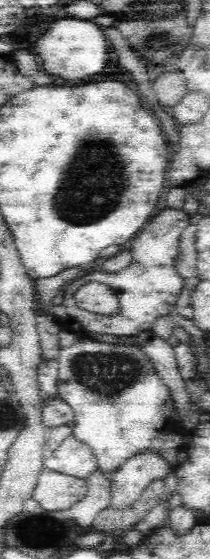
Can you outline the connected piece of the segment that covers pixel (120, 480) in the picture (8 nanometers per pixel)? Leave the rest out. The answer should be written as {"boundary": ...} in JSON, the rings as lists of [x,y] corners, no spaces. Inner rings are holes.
{"boundary":[[[147,448],[137,456],[127,458],[127,462],[123,462],[111,474],[111,506],[127,508],[135,504],[135,500],[153,480],[165,480],[169,472],[169,462],[161,458],[153,448]]]}

